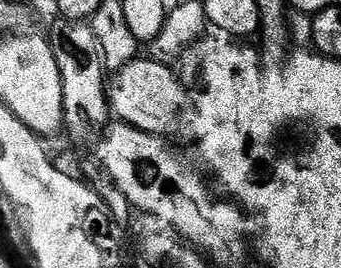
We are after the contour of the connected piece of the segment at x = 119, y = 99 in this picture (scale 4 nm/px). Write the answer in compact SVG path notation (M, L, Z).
M136 59L121 69L108 82L108 102L118 122L133 125L148 133L165 135L176 123L177 116L185 105L185 89L181 86L180 79L165 66L168 64L164 60L152 60Z

